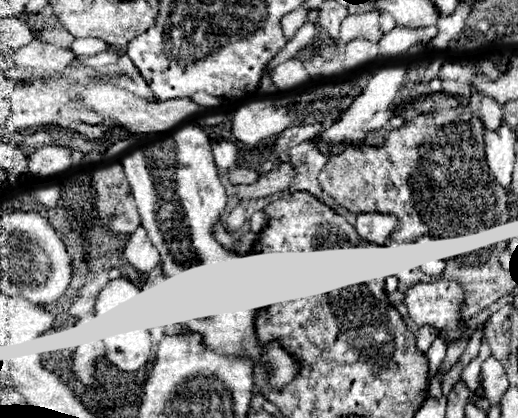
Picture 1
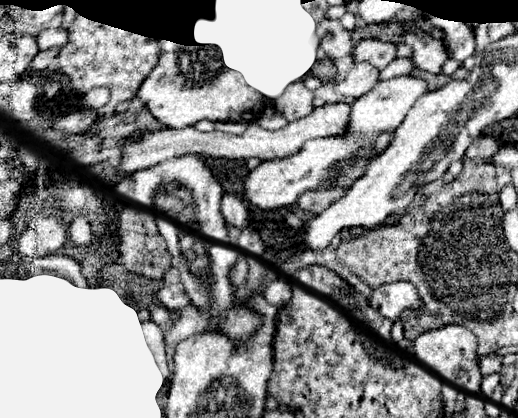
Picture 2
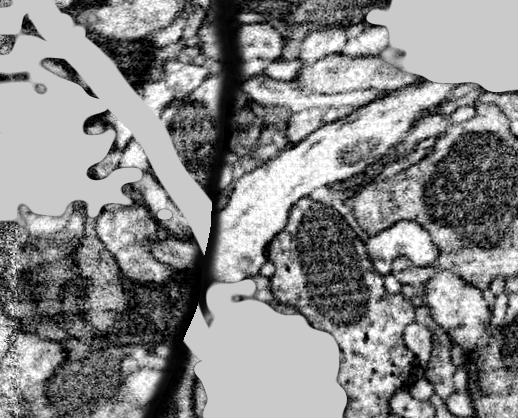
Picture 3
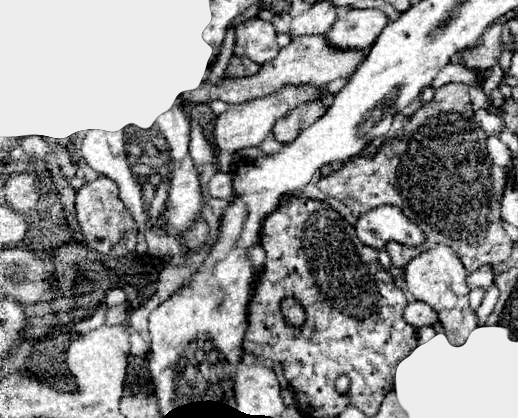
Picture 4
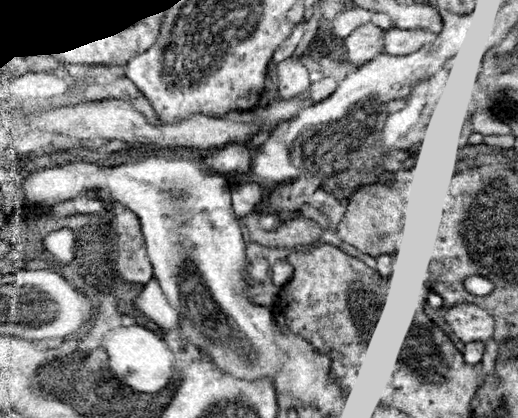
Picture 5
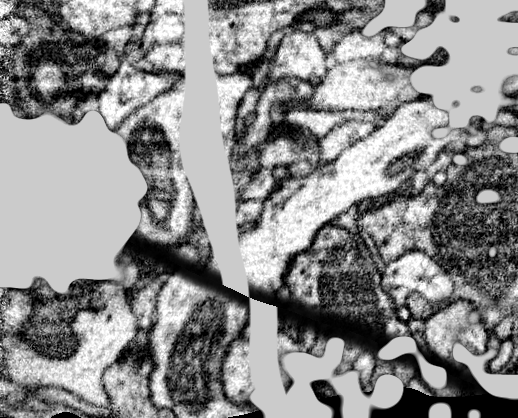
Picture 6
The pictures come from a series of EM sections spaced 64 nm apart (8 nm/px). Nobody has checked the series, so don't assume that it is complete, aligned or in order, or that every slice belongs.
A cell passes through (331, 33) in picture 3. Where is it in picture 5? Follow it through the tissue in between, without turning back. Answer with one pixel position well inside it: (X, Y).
(367, 42)

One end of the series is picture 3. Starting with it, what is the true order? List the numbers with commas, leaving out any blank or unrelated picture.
3, 6, 4, 2, 1, 5

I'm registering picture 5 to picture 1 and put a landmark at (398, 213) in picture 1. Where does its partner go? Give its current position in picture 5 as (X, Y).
(445, 258)

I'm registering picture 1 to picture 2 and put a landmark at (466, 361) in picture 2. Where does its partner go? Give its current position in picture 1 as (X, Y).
(460, 315)

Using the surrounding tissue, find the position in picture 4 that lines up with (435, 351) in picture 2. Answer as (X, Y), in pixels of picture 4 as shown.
(421, 275)

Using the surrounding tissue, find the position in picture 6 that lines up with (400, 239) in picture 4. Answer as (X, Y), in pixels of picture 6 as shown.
(422, 288)

